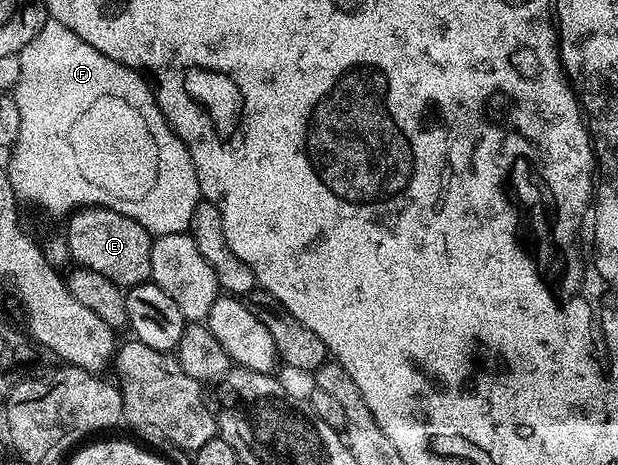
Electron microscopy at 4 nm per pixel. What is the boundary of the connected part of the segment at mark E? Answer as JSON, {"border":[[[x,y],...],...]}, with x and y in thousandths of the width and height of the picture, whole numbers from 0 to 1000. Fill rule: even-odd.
{"border":[[[134,447],[121,454],[108,473],[113,475],[107,482],[104,514],[113,557],[125,574],[168,589],[168,598],[188,606],[199,624],[243,602],[249,516],[243,499],[227,486],[227,477],[173,447]]]}

